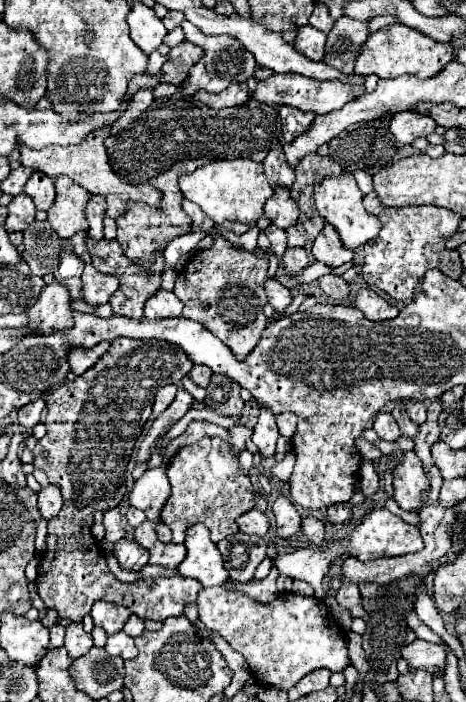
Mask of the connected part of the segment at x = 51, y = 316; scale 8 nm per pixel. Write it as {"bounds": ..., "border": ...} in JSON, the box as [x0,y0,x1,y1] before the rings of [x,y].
{"bounds":[25,282,73,336],"border":[[[59,282],[47,284],[41,290],[41,296],[37,298],[37,302],[25,312],[31,324],[35,322],[39,324],[35,334],[47,336],[47,334],[53,334],[59,326],[69,328],[73,324],[69,302],[71,302],[71,296],[65,286],[61,286]]]}

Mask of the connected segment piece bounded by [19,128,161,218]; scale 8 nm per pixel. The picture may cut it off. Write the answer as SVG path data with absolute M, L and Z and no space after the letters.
M99 128L99 132L91 132L91 136L87 140L83 140L83 144L77 144L77 146L47 146L41 150L31 150L25 144L19 144L21 164L31 170L39 170L39 172L47 174L49 178L67 176L67 178L75 180L77 184L81 184L83 188L87 188L91 194L101 194L107 202L107 216L111 216L111 218L117 218L119 212L123 210L125 202L129 202L129 200L141 200L151 206L159 206L161 192L157 188L153 188L151 184L131 186L129 182L123 182L111 170L109 160L107 160L107 152L103 146L103 140L107 136L109 136L109 128Z

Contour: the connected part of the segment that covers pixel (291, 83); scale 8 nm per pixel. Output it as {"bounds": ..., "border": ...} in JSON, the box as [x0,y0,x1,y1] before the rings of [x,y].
{"bounds":[253,74,365,114],"border":[[[273,74],[267,80],[261,80],[253,92],[255,100],[271,104],[271,106],[295,106],[303,112],[315,112],[315,114],[327,114],[331,110],[339,110],[351,100],[365,94],[363,84],[343,84],[343,80],[315,80],[299,74]]]}

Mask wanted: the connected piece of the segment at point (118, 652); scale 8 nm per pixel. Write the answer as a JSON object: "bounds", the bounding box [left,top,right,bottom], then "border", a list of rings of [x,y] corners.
{"bounds":[105,632,137,660],"border":[[[125,632],[111,634],[111,636],[107,638],[105,650],[107,650],[111,656],[119,656],[119,658],[123,658],[123,660],[129,660],[129,658],[135,658],[135,656],[137,656],[137,646],[135,646],[133,638],[127,636]]]}

